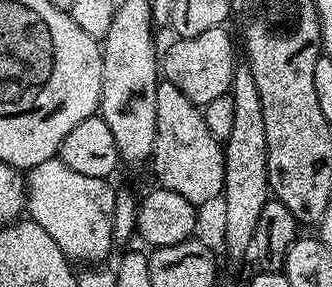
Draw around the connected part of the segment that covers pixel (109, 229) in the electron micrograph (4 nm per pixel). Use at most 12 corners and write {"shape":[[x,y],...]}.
{"shape":[[59,158],[28,169],[25,207],[70,261],[115,248],[115,188]]}

